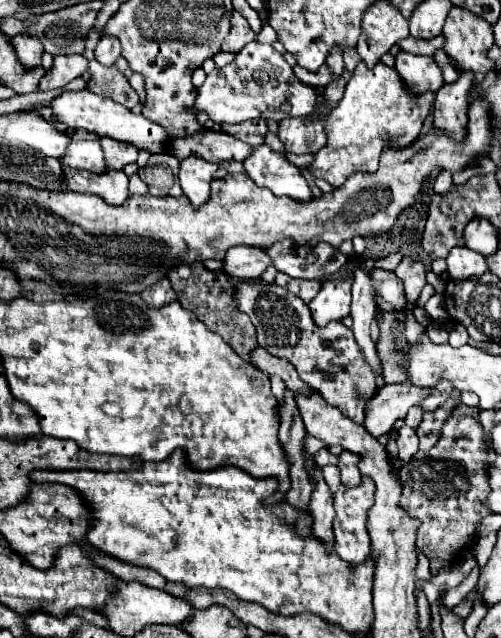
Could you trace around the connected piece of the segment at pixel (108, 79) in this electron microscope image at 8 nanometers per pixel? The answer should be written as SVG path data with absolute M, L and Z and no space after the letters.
M92 59L88 63L88 71L92 73L92 79L88 81L88 89L114 99L116 103L132 109L140 99L138 93L132 89L132 85L128 83L128 79L124 77L122 71L118 71L116 65L100 65L96 59Z

